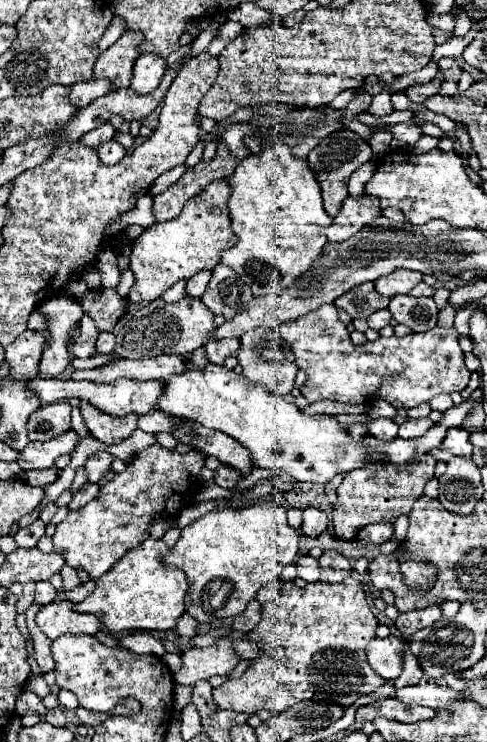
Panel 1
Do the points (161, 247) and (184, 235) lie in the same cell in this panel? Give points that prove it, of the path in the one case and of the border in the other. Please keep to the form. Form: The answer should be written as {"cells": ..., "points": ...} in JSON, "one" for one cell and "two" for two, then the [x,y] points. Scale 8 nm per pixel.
{"cells":"one","points":[[173,239]]}

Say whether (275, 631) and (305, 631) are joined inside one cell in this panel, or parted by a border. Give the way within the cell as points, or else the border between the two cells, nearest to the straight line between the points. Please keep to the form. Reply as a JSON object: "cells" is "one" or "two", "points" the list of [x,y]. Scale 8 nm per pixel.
{"cells":"one","points":[[289,643]]}

